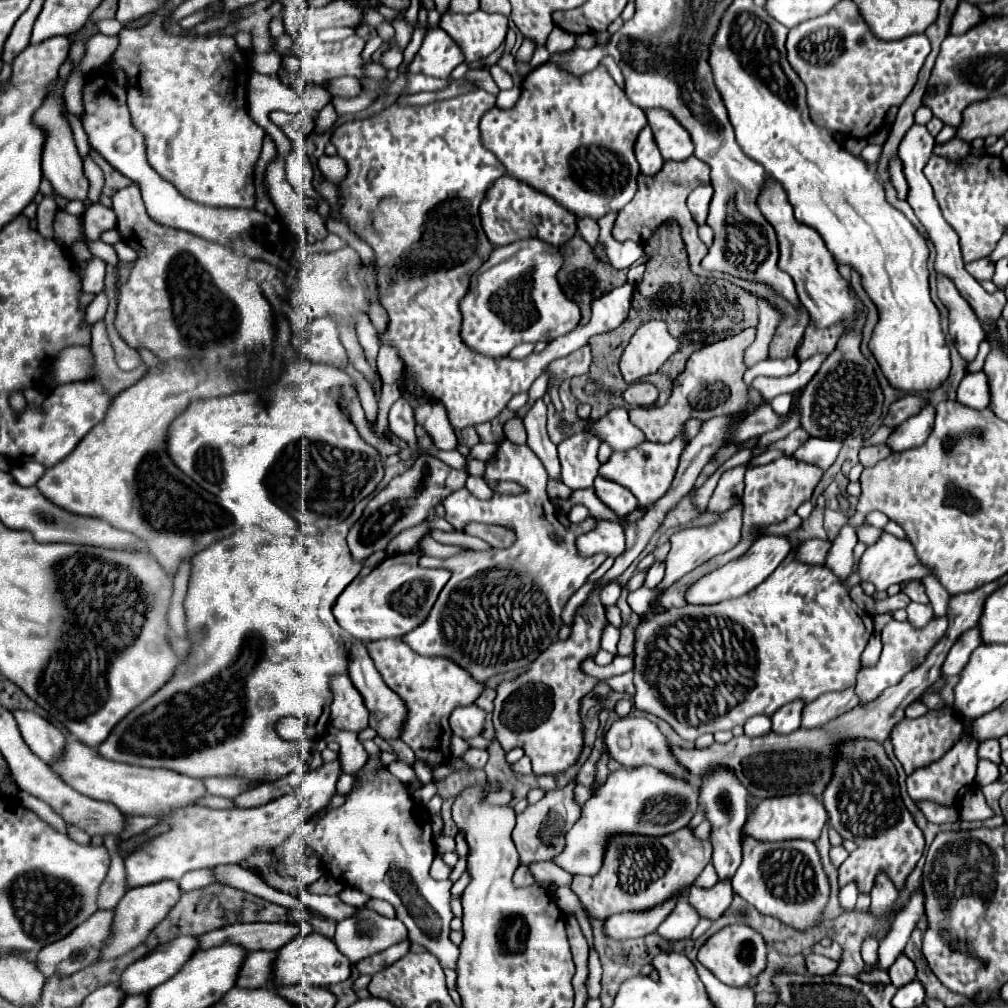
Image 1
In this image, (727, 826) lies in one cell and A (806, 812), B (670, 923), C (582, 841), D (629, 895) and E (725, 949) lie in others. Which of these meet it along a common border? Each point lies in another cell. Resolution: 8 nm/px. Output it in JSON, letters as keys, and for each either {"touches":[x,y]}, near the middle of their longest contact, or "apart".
{"A":{"touches":[745,820]},"B":"apart","C":{"touches":[698,796]},"D":{"touches":[712,850]},"E":"apart"}

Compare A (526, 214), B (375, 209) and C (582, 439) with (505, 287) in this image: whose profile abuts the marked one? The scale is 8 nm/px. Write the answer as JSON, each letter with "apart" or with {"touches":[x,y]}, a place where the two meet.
{"A":{"touches":[526,239]},"B":{"touches":[460,316]},"C":"apart"}

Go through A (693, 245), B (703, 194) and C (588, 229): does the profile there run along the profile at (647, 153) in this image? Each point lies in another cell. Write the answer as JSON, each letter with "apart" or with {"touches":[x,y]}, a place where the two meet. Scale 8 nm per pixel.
{"A":{"touches":[654,173]},"B":"apart","C":"apart"}

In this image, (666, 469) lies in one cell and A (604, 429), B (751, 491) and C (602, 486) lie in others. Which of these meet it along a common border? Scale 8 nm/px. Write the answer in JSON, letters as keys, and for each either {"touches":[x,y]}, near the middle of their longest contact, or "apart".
{"A":{"touches":[629,448]},"B":"apart","C":{"touches":[623,487]}}

